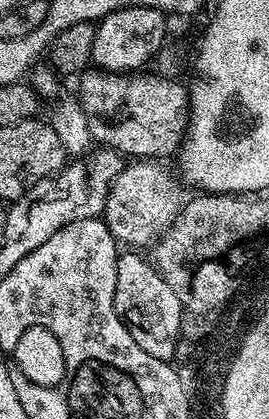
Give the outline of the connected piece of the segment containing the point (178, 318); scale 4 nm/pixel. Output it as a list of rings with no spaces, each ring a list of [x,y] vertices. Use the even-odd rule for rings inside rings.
[[[126,250],[118,257],[114,308],[132,338],[136,338],[136,346],[140,346],[144,354],[152,354],[152,358],[170,362],[175,359],[180,333],[184,328],[184,309],[180,298],[172,294],[172,286],[164,282],[162,275],[152,267],[151,261],[137,254],[137,251]]]

